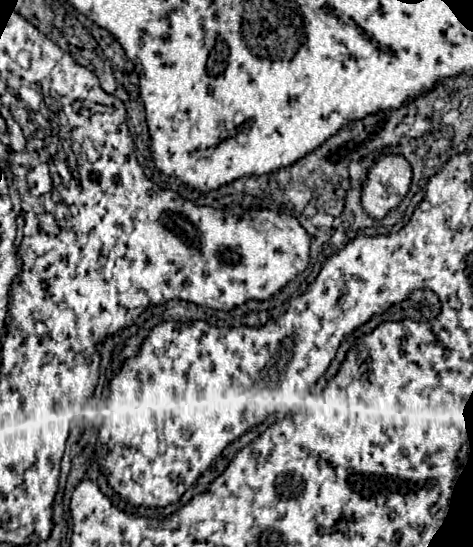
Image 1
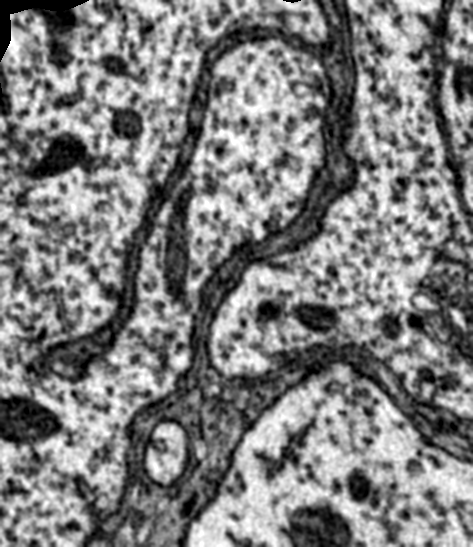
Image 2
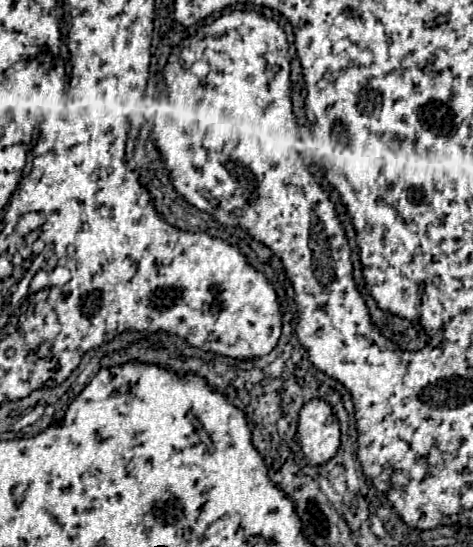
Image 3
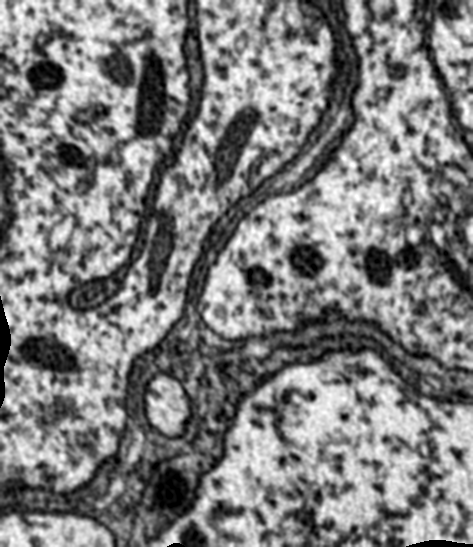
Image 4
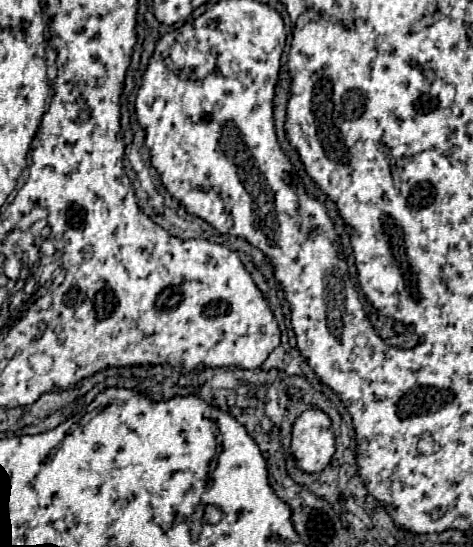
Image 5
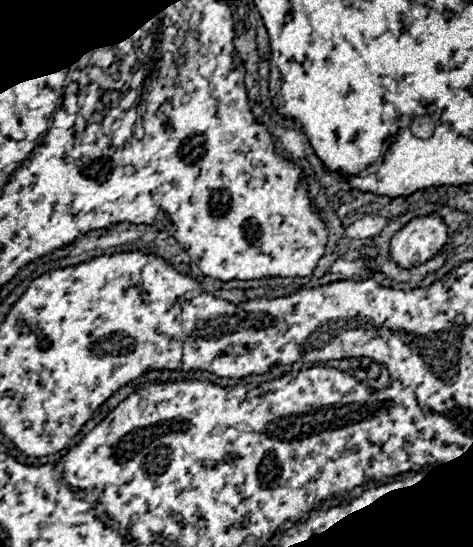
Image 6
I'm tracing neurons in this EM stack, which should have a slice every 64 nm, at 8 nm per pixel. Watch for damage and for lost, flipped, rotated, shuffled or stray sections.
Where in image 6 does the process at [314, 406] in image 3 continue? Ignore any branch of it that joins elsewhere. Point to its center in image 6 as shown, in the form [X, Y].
[421, 239]

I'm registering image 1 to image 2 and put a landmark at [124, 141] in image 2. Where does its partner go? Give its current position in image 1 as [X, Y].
[299, 469]

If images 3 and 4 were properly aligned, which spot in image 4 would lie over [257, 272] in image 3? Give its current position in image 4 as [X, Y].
[220, 244]

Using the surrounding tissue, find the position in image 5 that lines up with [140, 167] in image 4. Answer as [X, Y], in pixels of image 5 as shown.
[356, 198]

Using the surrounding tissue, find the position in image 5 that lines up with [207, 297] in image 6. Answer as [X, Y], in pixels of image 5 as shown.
[240, 236]

